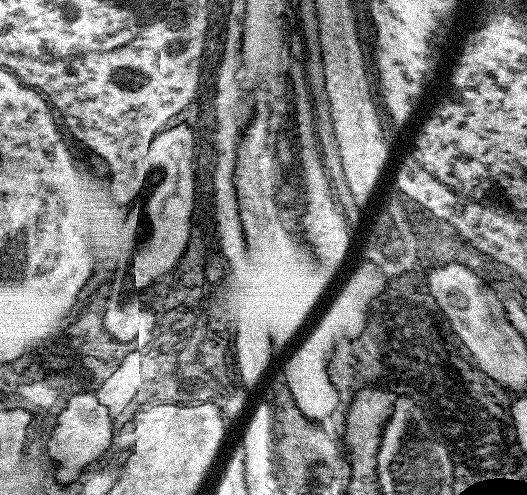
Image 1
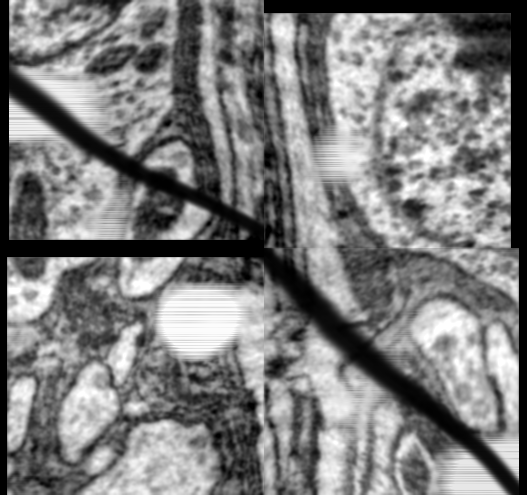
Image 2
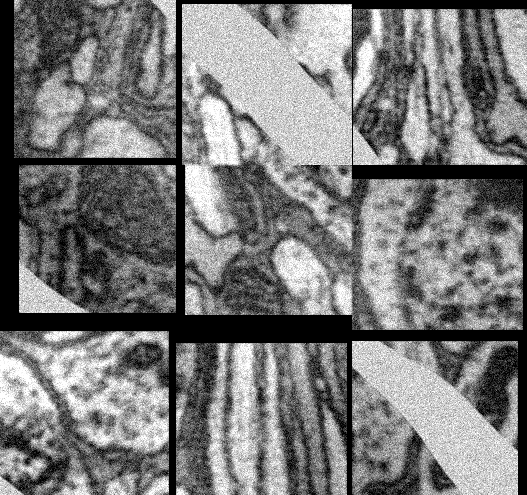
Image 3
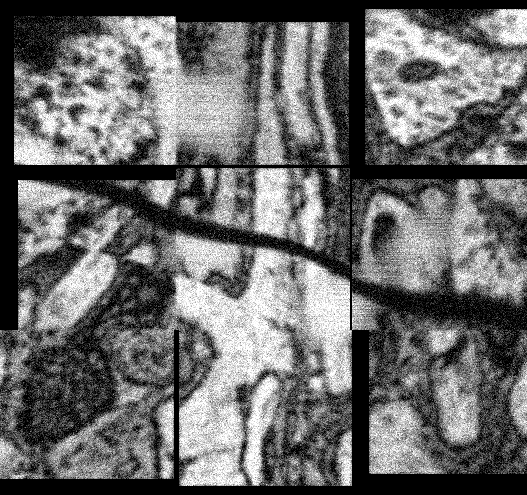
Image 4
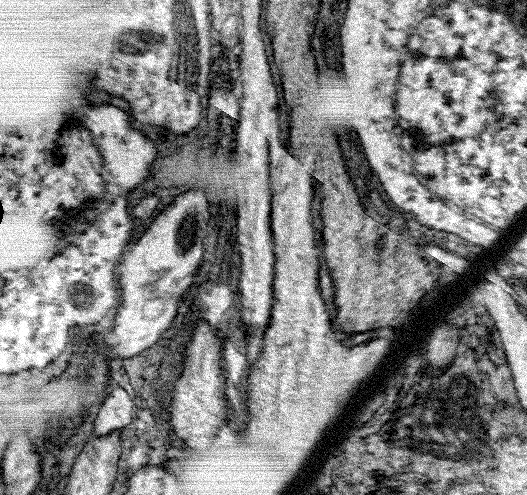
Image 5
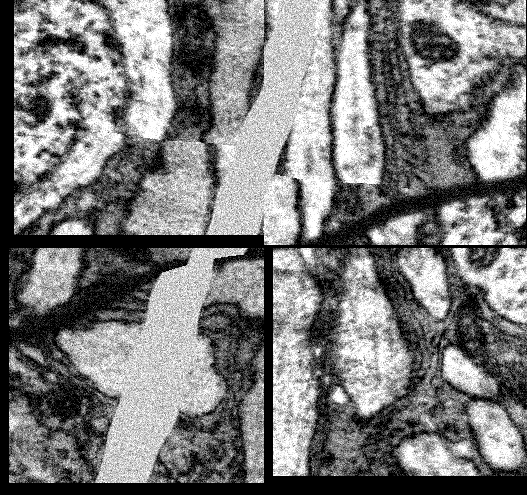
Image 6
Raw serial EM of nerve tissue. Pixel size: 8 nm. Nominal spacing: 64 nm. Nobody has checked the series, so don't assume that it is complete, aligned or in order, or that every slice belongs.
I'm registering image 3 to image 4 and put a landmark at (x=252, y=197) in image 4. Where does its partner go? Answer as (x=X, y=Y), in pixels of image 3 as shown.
(x=463, y=22)

